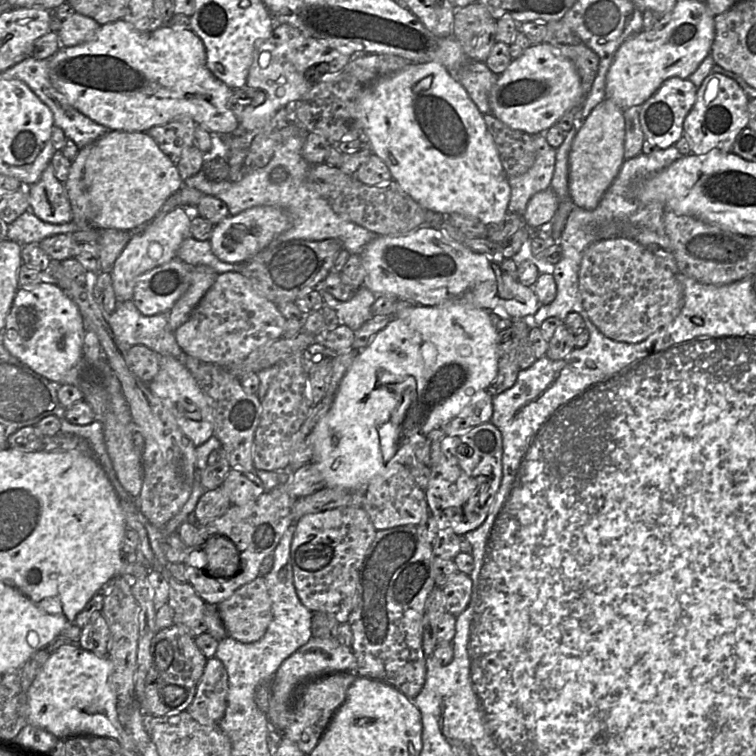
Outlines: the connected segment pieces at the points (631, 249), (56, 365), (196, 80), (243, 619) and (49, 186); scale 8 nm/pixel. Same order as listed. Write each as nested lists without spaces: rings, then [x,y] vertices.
[[[610,237],[591,243],[579,270],[579,291],[588,318],[606,337],[638,343],[671,323],[683,302],[679,277],[647,248],[625,237]]]
[[[43,277],[40,283],[20,287],[2,330],[9,353],[37,374],[58,385],[83,356],[84,321],[74,301],[56,283]]]
[[[123,19],[101,25],[95,35],[88,41],[72,47],[61,47],[49,58],[49,78],[53,86],[66,96],[68,103],[94,122],[107,127],[109,130],[127,132],[147,132],[151,127],[168,123],[177,117],[190,117],[193,121],[216,135],[233,135],[239,129],[239,121],[228,108],[228,100],[233,89],[216,78],[206,65],[206,50],[201,39],[191,30],[177,29],[166,25],[151,32],[141,32],[133,28]]]
[[[258,576],[217,605],[227,636],[242,642],[258,641],[272,621],[272,604],[265,577]]]
[[[50,162],[39,180],[29,185],[28,202],[31,212],[44,222],[63,224],[72,221],[64,184],[55,177]]]

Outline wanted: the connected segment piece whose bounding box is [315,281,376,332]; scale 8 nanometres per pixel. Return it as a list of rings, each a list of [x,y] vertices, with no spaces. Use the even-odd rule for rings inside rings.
[[[323,281],[315,287],[315,290],[321,294],[324,304],[335,310],[339,325],[344,324],[355,332],[372,318],[370,309],[376,300],[376,295],[364,286],[359,287],[348,301],[339,301],[334,298],[324,289]]]

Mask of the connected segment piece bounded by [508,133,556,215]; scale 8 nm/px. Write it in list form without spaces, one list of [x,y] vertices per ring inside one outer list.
[[[544,133],[532,137],[536,149],[534,164],[526,173],[508,178],[511,188],[508,212],[520,215],[533,195],[550,187],[555,169],[556,149],[547,142]]]

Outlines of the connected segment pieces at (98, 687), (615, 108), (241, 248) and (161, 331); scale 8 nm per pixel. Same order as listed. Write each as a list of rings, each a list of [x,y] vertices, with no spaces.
[[[64,646],[50,657],[28,690],[29,724],[44,729],[58,739],[77,735],[109,737],[117,740],[129,752],[136,752],[131,736],[125,731],[117,713],[117,695],[113,685],[113,667],[108,657],[98,657],[81,647]]]
[[[604,99],[585,118],[576,133],[569,152],[569,195],[575,204],[585,210],[594,210],[604,193],[617,177],[624,161],[625,119],[624,110],[610,99]]]
[[[254,206],[236,215],[229,215],[213,227],[211,250],[221,261],[243,263],[268,247],[276,237],[289,229],[291,220],[288,214],[275,206]]]
[[[132,300],[117,302],[115,310],[110,315],[104,315],[113,335],[118,348],[123,352],[124,357],[126,351],[134,345],[144,345],[160,355],[170,355],[177,359],[183,359],[184,353],[176,343],[173,332],[168,326],[168,314],[161,313],[153,316],[145,316],[135,307]]]

